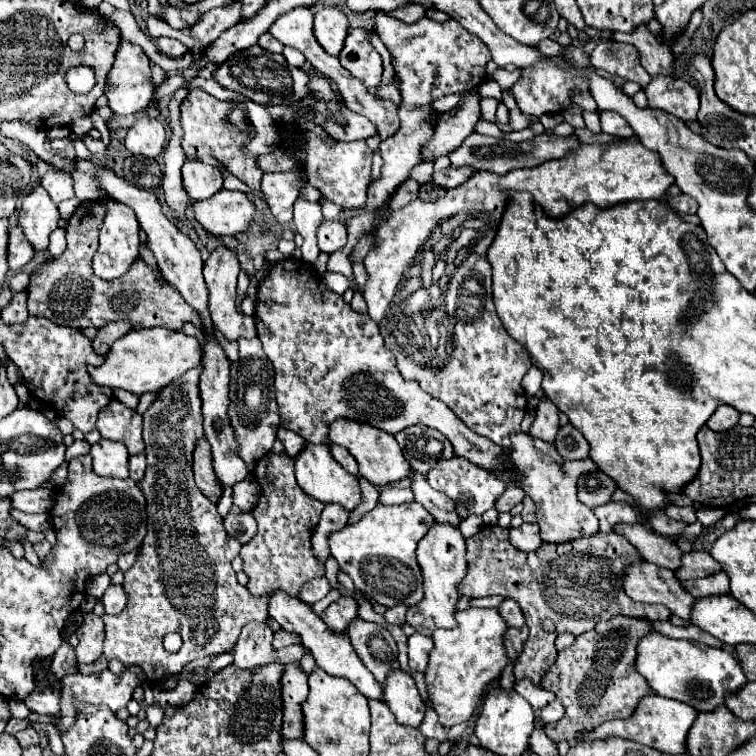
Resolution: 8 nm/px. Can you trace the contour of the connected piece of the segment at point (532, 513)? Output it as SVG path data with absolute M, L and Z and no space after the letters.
M526 496L526 498L522 500L522 504L524 504L524 510L522 510L524 522L536 522L536 504L532 502L532 498Z

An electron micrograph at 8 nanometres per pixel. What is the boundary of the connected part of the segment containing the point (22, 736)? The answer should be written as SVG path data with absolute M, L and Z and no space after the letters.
M28 728L28 730L22 730L16 734L16 740L20 742L22 748L30 748L30 746L36 746L38 744L38 732L34 728Z

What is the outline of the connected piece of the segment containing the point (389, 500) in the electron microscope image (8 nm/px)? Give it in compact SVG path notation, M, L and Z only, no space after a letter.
M382 488L380 496L378 496L380 504L406 504L406 502L412 502L412 500L414 500L414 496L412 496L410 488L406 488L406 490Z

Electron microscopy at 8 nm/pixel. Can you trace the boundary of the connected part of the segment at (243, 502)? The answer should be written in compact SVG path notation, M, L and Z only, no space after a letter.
M250 476L242 482L238 482L234 488L232 488L232 500L236 506L240 506L242 510L250 512L252 511L260 498L260 486L258 482Z

